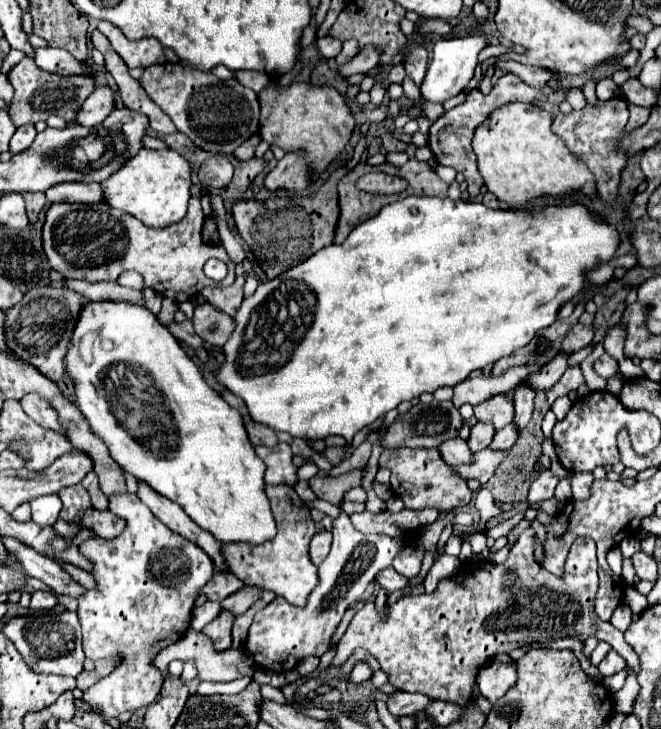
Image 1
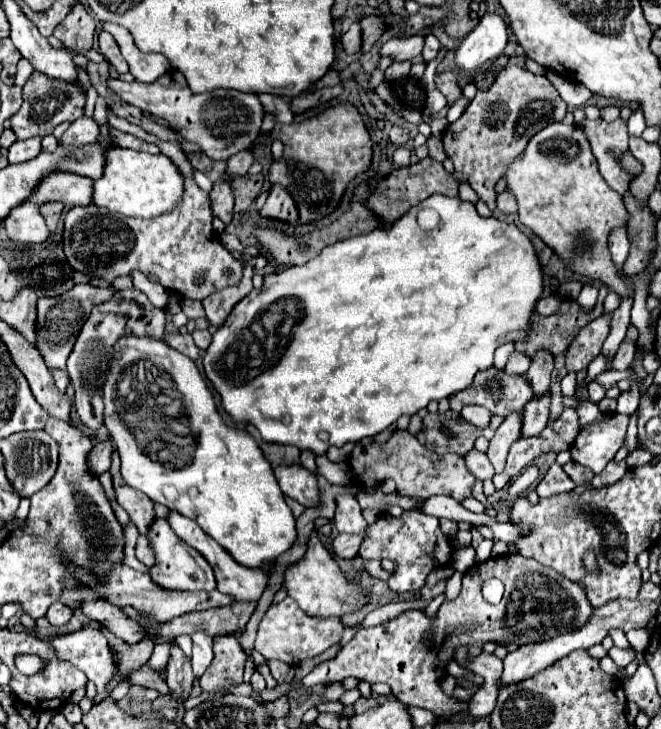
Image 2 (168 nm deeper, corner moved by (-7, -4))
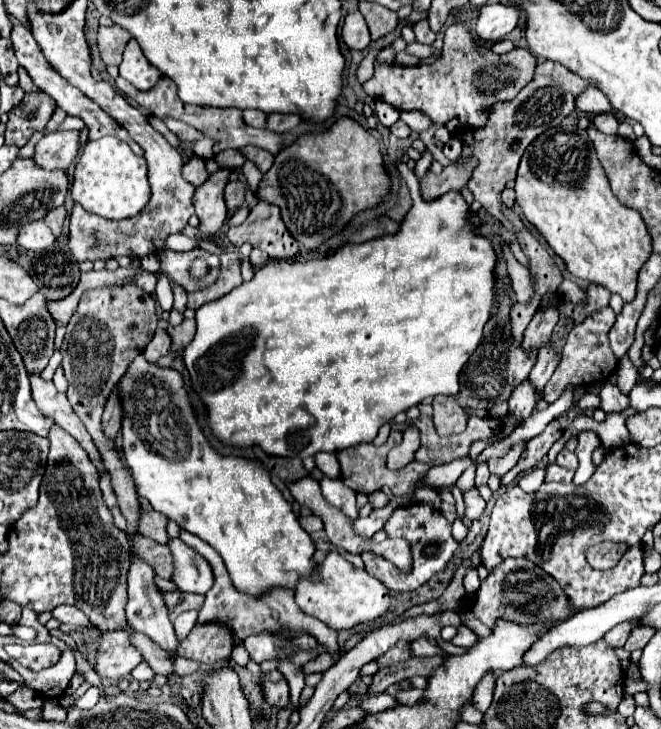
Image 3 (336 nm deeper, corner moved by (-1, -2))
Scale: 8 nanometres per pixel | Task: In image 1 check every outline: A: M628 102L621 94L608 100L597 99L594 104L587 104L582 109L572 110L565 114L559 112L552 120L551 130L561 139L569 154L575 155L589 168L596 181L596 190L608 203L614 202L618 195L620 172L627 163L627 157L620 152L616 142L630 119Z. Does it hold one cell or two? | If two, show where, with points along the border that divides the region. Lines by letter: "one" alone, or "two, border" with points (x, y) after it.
A: one

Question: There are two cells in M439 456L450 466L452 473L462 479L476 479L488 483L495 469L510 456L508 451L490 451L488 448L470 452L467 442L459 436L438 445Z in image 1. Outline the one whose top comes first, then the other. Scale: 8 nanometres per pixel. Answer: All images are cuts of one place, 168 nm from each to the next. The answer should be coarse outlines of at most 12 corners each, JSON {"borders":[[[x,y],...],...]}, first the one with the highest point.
{"borders":[[[459,436],[438,445],[448,466],[470,462],[467,442]],[[510,450],[473,452],[470,462],[450,466],[462,479],[484,485]]]}

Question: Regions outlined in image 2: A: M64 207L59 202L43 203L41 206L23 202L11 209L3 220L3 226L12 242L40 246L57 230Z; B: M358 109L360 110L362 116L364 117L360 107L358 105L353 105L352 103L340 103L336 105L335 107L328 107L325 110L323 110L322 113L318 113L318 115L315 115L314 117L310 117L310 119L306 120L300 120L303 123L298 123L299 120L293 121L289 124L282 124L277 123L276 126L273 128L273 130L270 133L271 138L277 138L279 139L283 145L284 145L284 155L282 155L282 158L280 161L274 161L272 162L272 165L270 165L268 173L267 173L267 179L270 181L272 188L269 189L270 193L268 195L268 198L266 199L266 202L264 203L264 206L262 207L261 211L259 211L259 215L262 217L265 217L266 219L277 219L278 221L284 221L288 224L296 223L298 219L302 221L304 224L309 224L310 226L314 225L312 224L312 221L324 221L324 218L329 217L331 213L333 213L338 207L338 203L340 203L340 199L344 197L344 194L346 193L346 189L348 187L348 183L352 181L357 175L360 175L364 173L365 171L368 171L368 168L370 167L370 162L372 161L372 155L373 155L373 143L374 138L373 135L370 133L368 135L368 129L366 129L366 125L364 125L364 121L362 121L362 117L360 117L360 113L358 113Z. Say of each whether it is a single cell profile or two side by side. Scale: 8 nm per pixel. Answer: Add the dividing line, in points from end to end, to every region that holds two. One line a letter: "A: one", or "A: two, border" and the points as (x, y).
A: two, border (39, 206), (39, 211), (45, 225), (52, 232)
B: two, border (273, 186), (280, 185), (291, 197), (299, 218)

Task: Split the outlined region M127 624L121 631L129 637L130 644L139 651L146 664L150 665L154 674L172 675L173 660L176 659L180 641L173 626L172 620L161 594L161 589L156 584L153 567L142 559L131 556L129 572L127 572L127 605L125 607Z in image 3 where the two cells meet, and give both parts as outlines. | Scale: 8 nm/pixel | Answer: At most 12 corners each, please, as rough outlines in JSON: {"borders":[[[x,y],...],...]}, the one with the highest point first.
{"borders":[[[131,556],[127,624],[175,660],[180,641],[153,567]],[[125,624],[130,644],[154,674],[173,674],[173,660],[150,637]]]}

